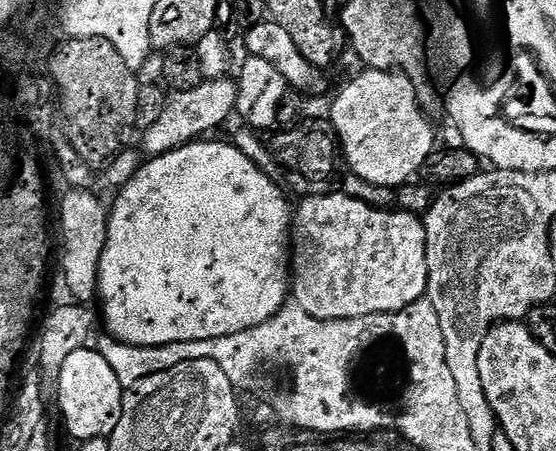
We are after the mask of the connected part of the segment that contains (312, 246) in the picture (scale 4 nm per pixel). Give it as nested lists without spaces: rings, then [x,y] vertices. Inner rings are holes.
[[[338,192],[332,196],[308,196],[298,201],[297,207],[293,212],[293,300],[301,309],[305,310],[307,316],[312,316],[318,320],[348,320],[349,318],[361,318],[369,315],[385,315],[387,312],[401,312],[404,308],[410,306],[413,302],[424,299],[427,294],[427,230],[423,226],[422,219],[414,212],[405,212],[402,210],[388,210],[385,208],[372,208],[371,205],[361,202],[357,198],[349,198],[343,193]]]

